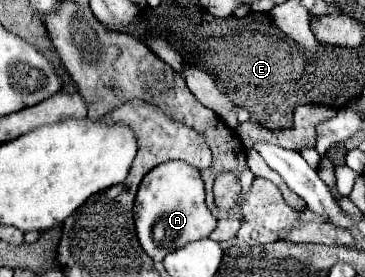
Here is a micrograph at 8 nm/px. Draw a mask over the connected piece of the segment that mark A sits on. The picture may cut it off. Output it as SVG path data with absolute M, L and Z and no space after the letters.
M167 161L153 167L139 185L133 211L139 245L153 261L163 261L167 253L209 237L217 223L205 205L205 189L199 171L183 161Z

